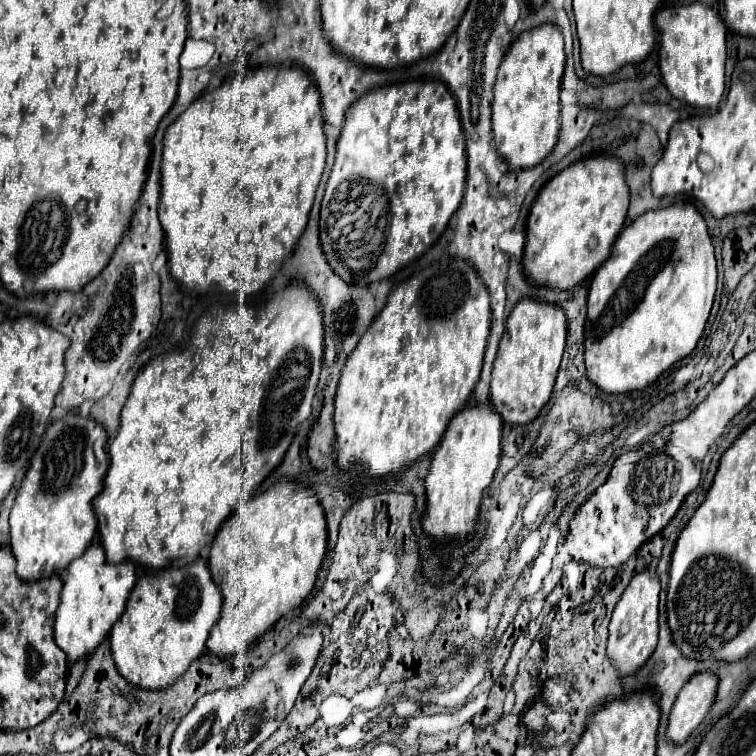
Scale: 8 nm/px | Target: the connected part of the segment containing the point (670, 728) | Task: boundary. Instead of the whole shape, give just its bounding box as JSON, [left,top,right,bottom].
[667,672,717,744]

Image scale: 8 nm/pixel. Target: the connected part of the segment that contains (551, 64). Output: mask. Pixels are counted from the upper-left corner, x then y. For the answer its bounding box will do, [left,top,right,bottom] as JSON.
[493,24,565,170]

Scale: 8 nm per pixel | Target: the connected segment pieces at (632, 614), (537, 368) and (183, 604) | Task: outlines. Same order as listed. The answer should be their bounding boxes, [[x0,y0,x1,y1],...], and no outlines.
[[607,570,659,676],[491,298,565,426],[111,560,221,690]]

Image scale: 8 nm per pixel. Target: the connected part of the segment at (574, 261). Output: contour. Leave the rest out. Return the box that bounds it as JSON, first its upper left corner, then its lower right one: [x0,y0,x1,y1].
[523,156,629,290]

